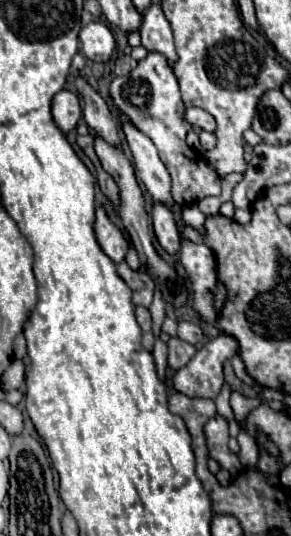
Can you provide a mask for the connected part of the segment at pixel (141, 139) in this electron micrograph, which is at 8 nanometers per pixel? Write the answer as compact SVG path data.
M120 114L120 124L122 124L122 132L126 136L126 142L132 150L132 156L136 162L136 172L138 172L140 180L144 182L146 190L152 194L152 198L156 202L164 202L174 210L176 206L170 196L170 174L164 168L164 164L156 152L156 146L144 132L136 130L136 126L132 126L132 122L128 122L128 118L124 118L124 114Z

